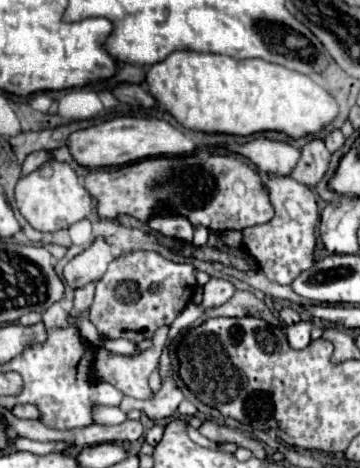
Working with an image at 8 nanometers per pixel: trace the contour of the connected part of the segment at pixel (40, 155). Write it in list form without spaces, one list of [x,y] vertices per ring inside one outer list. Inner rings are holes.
[[[33,152],[33,154],[29,154],[27,156],[27,160],[23,162],[23,172],[21,172],[21,176],[27,176],[27,174],[31,174],[33,170],[37,170],[43,162],[47,162],[47,160],[51,160],[49,158],[49,154],[47,152]]]

